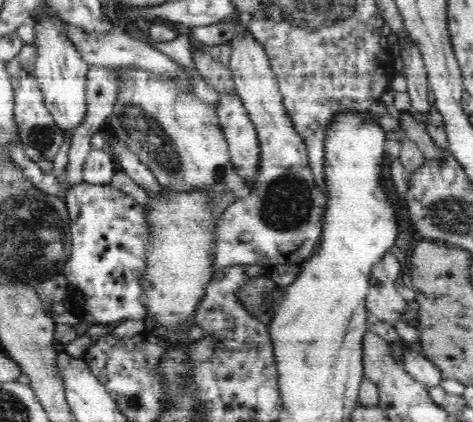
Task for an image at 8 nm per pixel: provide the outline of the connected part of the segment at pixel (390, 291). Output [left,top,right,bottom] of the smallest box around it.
[366,284,407,323]

